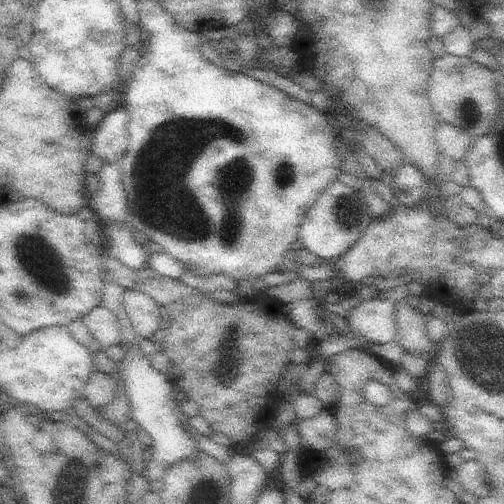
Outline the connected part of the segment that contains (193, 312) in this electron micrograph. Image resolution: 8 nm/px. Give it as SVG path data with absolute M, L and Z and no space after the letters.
M149 266L134 272L134 287L168 310L168 333L162 342L162 351L173 363L169 378L176 388L184 392L186 399L197 404L199 415L210 424L212 432L222 434L226 442L234 442L236 449L243 450L255 443L276 414L278 400L274 398L274 392L279 390L278 380L284 366L290 362L290 352L297 349L292 338L296 326L287 317L284 305L264 293L250 302L248 298L242 298L242 302L233 304L218 303L202 290L190 287L180 279L161 275Z

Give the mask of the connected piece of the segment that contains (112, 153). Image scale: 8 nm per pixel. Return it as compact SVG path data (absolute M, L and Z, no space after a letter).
M118 107L107 113L97 126L92 150L98 163L118 163L124 158L129 145L129 112Z

